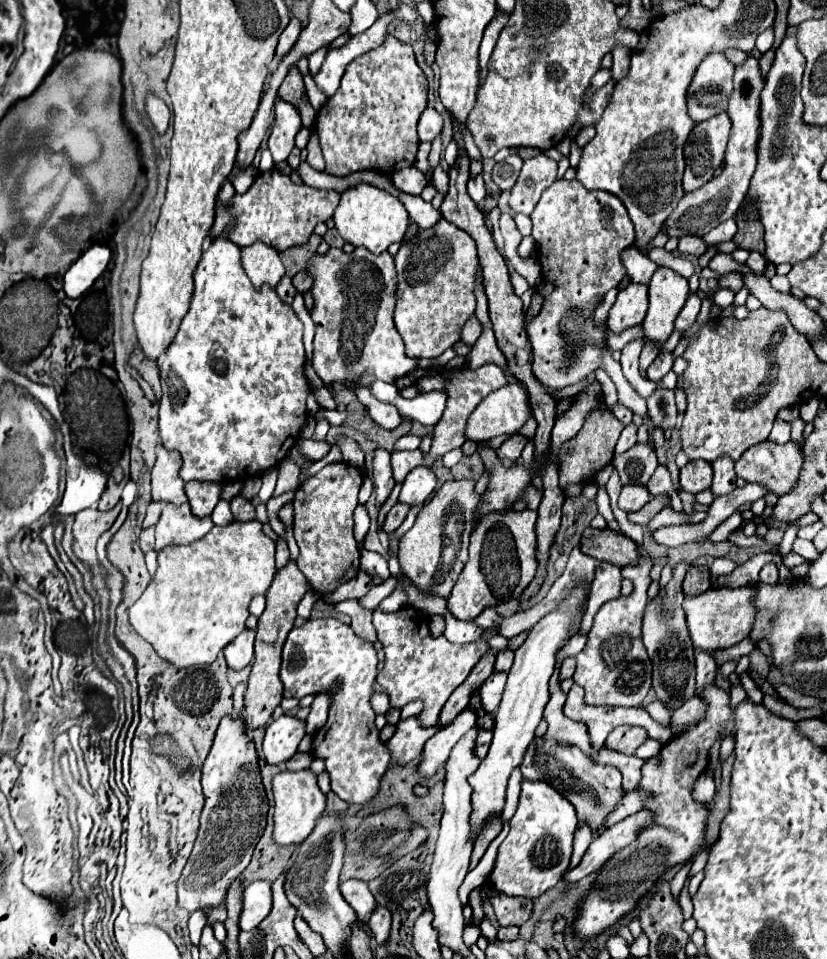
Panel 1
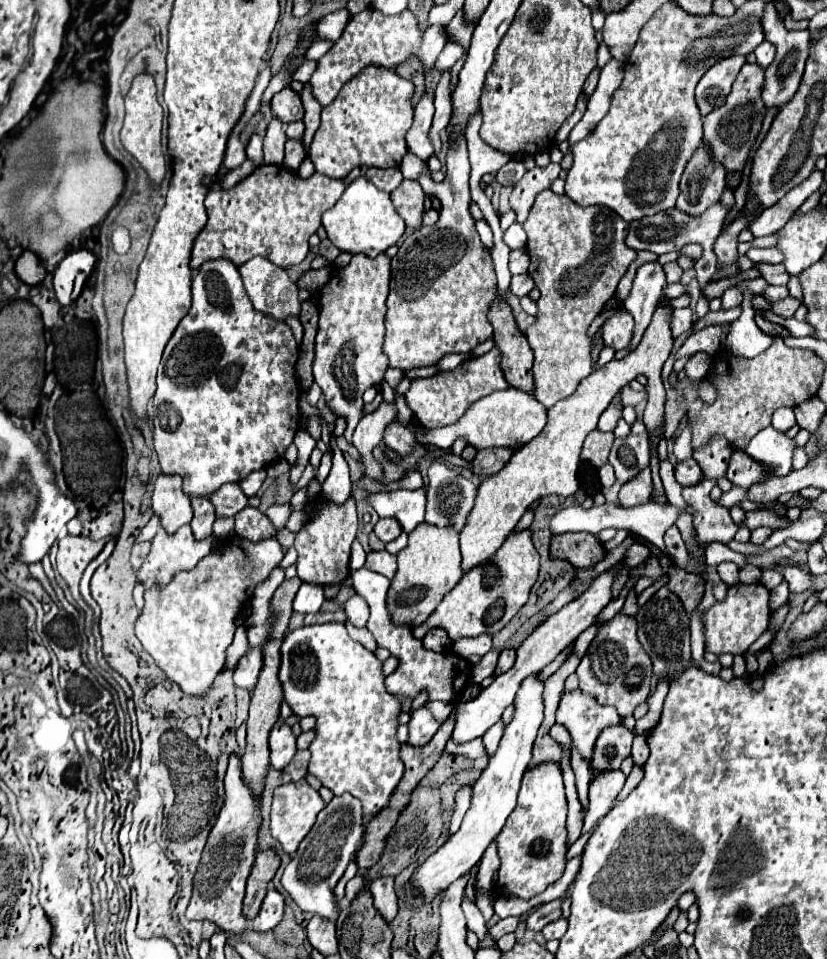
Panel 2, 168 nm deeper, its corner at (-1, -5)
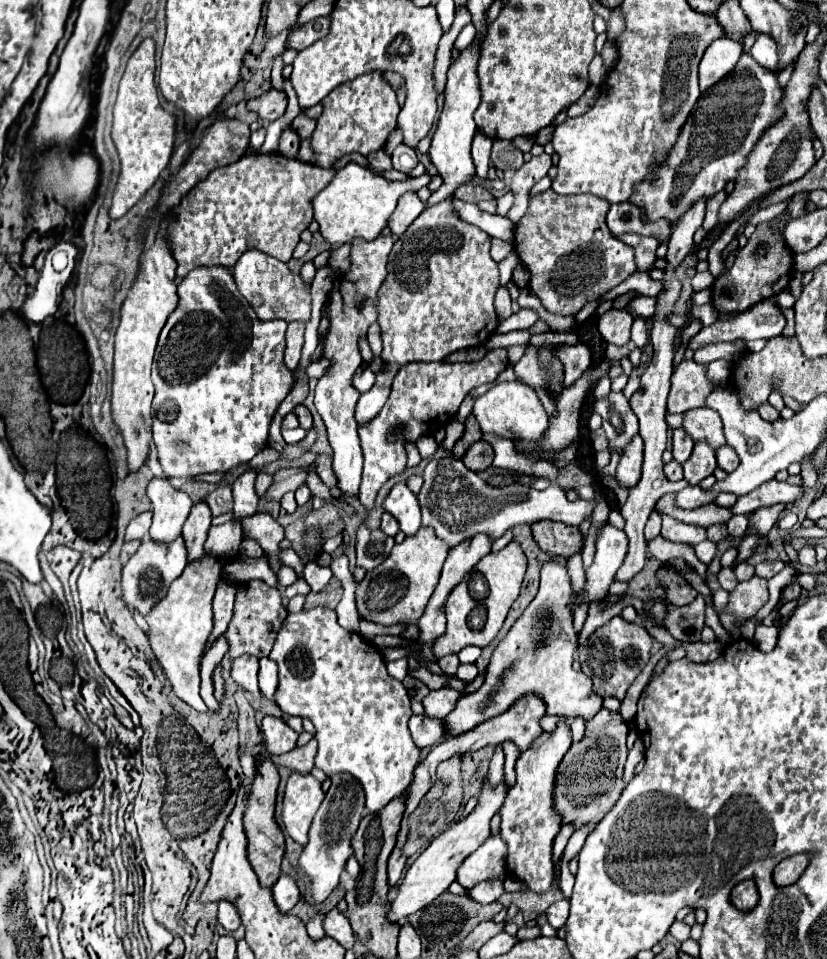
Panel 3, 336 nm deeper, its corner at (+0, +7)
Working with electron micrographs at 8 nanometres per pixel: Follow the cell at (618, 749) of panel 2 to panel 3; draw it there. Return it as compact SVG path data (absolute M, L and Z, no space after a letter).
M602 708L592 720L586 722L584 738L578 744L570 746L570 750L566 752L564 760L558 764L556 770L554 810L556 814L560 814L562 824L572 824L574 828L590 826L592 830L618 802L622 790L626 788L626 782L622 780L628 754L626 736L628 728L618 712Z

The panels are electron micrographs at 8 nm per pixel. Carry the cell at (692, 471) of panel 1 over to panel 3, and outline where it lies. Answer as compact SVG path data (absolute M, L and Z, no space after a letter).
M676 428L674 430L674 436L672 436L672 454L674 454L674 460L684 464L690 456L694 448L694 440L682 430L682 428Z

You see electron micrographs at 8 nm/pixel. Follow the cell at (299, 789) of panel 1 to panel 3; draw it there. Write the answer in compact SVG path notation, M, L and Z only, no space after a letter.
M292 772L284 792L284 824L298 844L308 844L308 828L324 800L320 782L312 774Z

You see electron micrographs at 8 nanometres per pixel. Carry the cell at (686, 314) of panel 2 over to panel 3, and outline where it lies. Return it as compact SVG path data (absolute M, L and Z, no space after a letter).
M638 294L638 296L634 296L634 298L628 302L626 310L628 310L632 316L650 318L652 312L654 312L654 306L656 306L656 298L650 298L650 296L642 296L642 294Z

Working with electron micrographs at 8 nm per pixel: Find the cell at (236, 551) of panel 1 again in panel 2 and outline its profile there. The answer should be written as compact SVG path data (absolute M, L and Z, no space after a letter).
M233 536L223 548L199 560L193 570L181 570L169 584L155 584L145 592L145 606L135 622L137 638L183 692L193 696L205 694L217 672L225 666L227 648L233 644L237 630L237 616L249 604L257 584L269 578L283 556L277 538L251 542Z

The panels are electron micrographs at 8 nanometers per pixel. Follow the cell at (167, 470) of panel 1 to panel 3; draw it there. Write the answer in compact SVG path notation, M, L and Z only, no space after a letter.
M154 478L150 480L148 490L152 502L150 538L158 544L170 544L181 535L192 501L187 494L172 488L168 480Z

